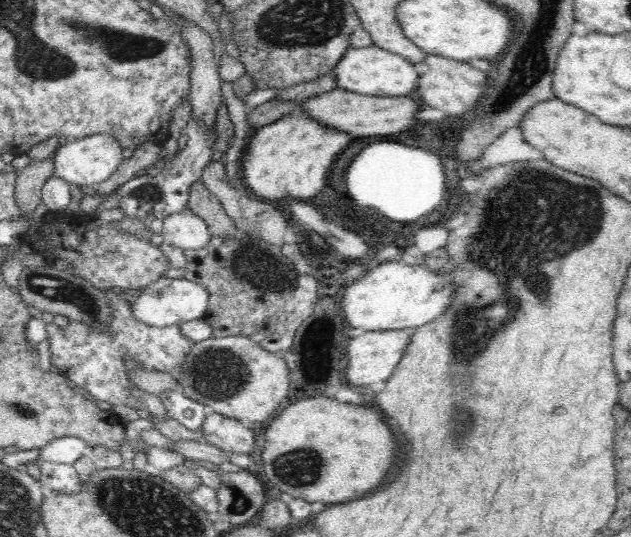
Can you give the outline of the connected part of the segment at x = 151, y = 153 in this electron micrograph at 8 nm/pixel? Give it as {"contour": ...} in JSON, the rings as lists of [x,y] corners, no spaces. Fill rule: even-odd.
{"contour":[[[155,142],[141,143],[133,149],[131,157],[121,162],[117,171],[109,179],[93,187],[93,195],[103,198],[112,192],[116,192],[121,185],[135,176],[143,174],[146,168],[155,164],[160,154],[163,154],[161,145],[155,144]]]}

